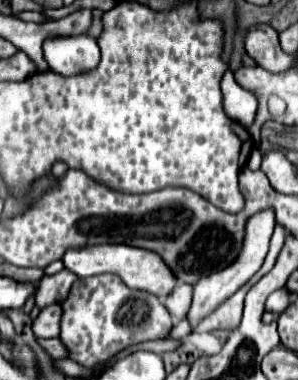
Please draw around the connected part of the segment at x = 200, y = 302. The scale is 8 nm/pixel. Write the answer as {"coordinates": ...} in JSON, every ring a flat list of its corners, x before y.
{"coordinates":[[271,207,249,217,249,221,245,223,245,241,243,241,241,253,237,255,237,261,233,261,233,265,227,265,225,269,221,269,217,273,211,273,209,277,201,277,201,281,195,285,193,303,191,303,191,309,187,315,191,325,197,325,205,315,209,315,217,305,221,305,227,297,231,297,239,287,243,287,261,269,263,259,269,249,269,239,273,235,273,227,275,227,275,211]]}

